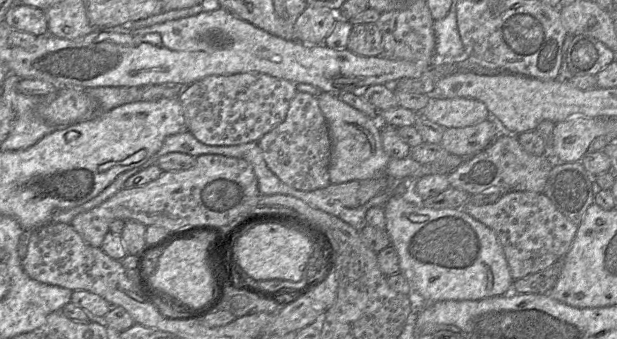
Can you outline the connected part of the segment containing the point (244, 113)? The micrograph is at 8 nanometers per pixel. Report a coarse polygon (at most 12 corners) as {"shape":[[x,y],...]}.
{"shape":[[207,76],[178,100],[210,146],[257,142],[281,124],[293,82]]}

